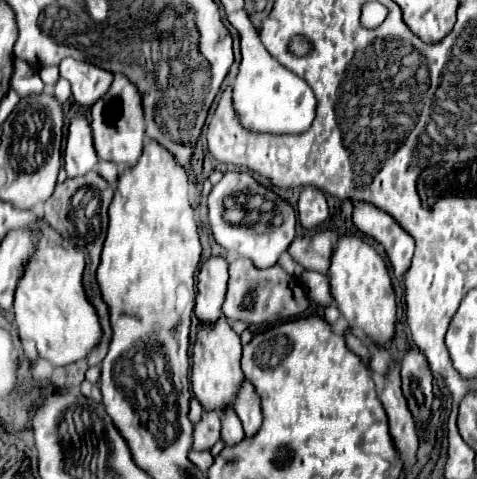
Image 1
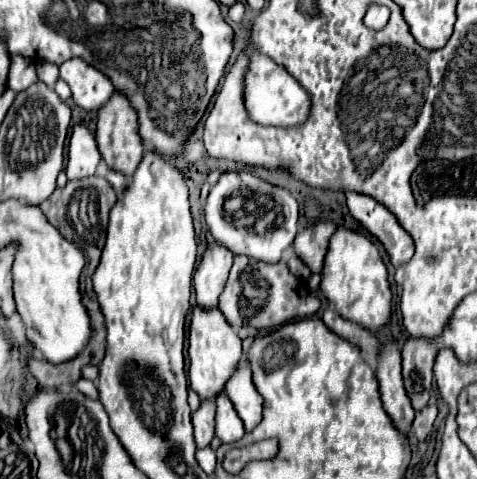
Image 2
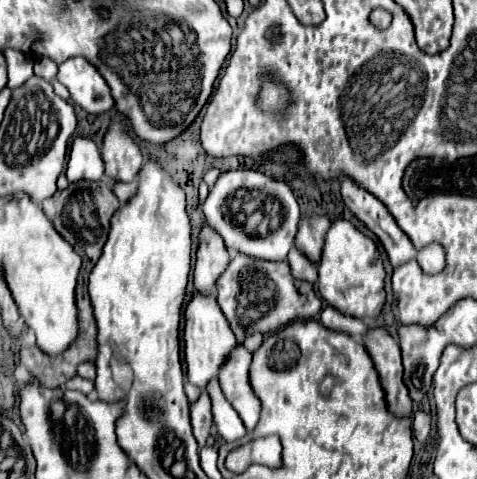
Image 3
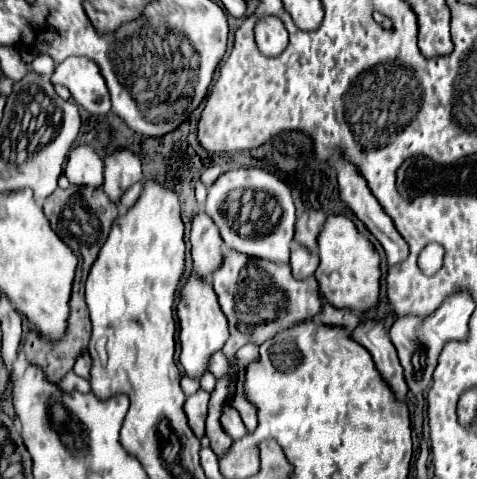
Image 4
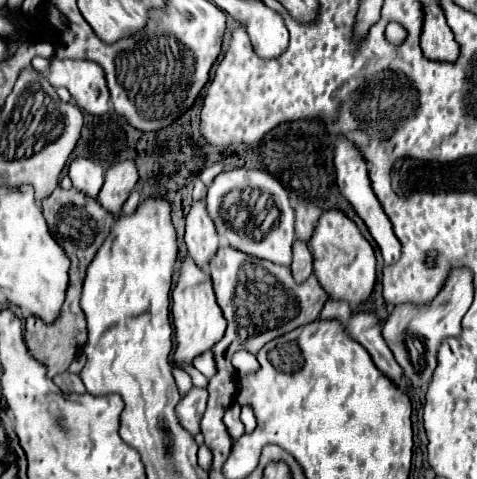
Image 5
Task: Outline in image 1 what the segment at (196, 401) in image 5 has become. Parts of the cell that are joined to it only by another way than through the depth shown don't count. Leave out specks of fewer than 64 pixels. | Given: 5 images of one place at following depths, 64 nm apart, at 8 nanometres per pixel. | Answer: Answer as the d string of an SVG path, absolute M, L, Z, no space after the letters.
M204 412L202 420L194 428L194 450L210 450L220 438L220 414Z

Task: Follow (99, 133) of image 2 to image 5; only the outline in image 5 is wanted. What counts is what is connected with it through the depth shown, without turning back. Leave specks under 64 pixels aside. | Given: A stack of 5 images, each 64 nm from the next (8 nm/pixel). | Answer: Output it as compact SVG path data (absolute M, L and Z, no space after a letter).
M120 160L120 162L112 164L106 170L104 186L98 194L100 204L106 210L110 210L114 216L118 216L130 190L134 188L136 180L138 180L138 168L136 168L136 164L132 164L132 160Z

